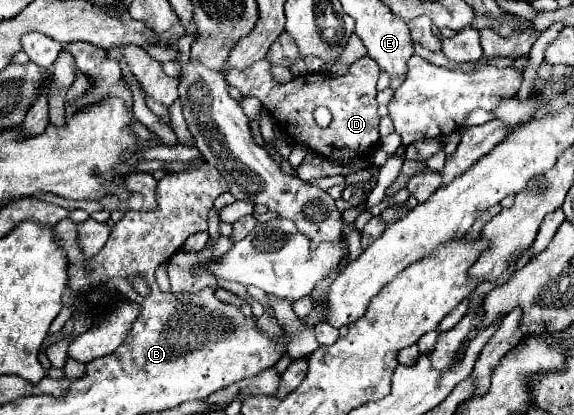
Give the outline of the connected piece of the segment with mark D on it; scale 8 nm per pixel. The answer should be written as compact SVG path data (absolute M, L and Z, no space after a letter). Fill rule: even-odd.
M364 56L356 60L348 74L344 76L332 76L330 72L312 72L304 76L296 76L294 80L282 84L276 82L270 72L270 62L266 58L258 60L250 68L236 70L230 68L226 72L226 82L234 88L238 88L244 96L258 98L268 112L274 116L274 120L288 132L288 136L294 140L294 144L308 146L328 160L340 160L348 162L356 156L368 154L374 150L374 144L378 144L378 122L380 116L376 112L376 82L378 82L378 64ZM332 80L342 80L336 88L332 88ZM318 106L324 106L332 112L332 122L328 128L318 128L314 122L314 110Z

